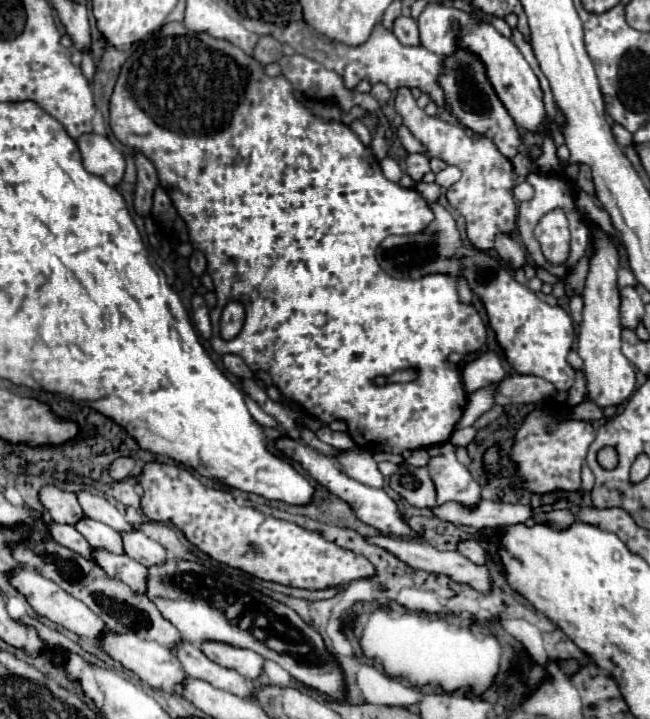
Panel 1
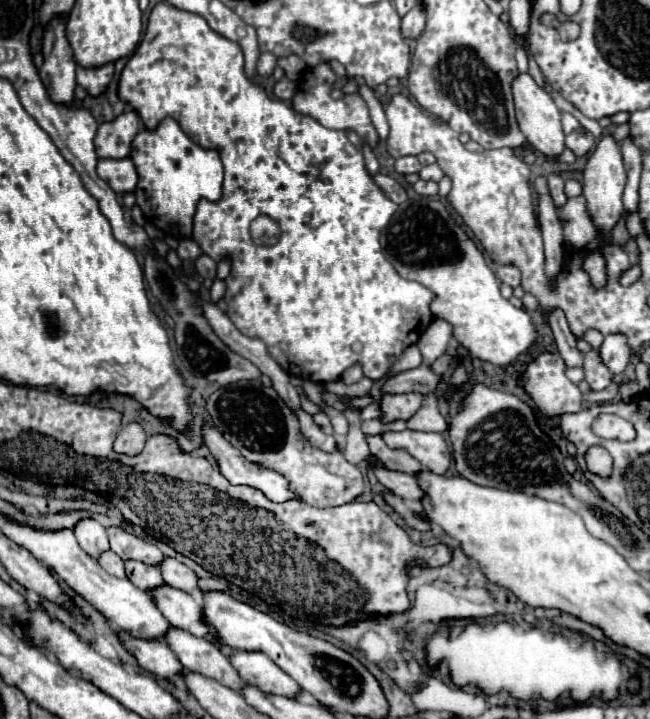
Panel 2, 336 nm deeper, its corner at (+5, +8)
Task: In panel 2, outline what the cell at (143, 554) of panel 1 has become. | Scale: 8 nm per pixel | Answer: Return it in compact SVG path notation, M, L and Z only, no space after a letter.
M165 558L159 566L157 566L163 574L163 580L173 586L173 588L179 588L187 594L193 594L193 592L199 592L199 584L197 584L197 574L187 568L185 564L181 564L179 560L175 558Z

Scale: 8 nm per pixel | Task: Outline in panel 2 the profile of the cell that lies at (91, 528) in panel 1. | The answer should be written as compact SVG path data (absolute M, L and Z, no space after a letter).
M127 560L125 570L127 570L127 578L137 588L141 588L145 592L151 592L159 586L165 586L165 580L163 580L159 568L155 568L155 566L147 566L147 564L141 564L141 562L135 562L135 560Z

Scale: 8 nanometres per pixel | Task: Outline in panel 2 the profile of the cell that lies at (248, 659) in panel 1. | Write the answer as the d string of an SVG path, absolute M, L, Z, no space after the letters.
M235 650L229 656L229 660L247 684L261 688L261 692L265 694L297 698L301 690L299 684L291 676L287 676L273 660L269 660L263 652Z

